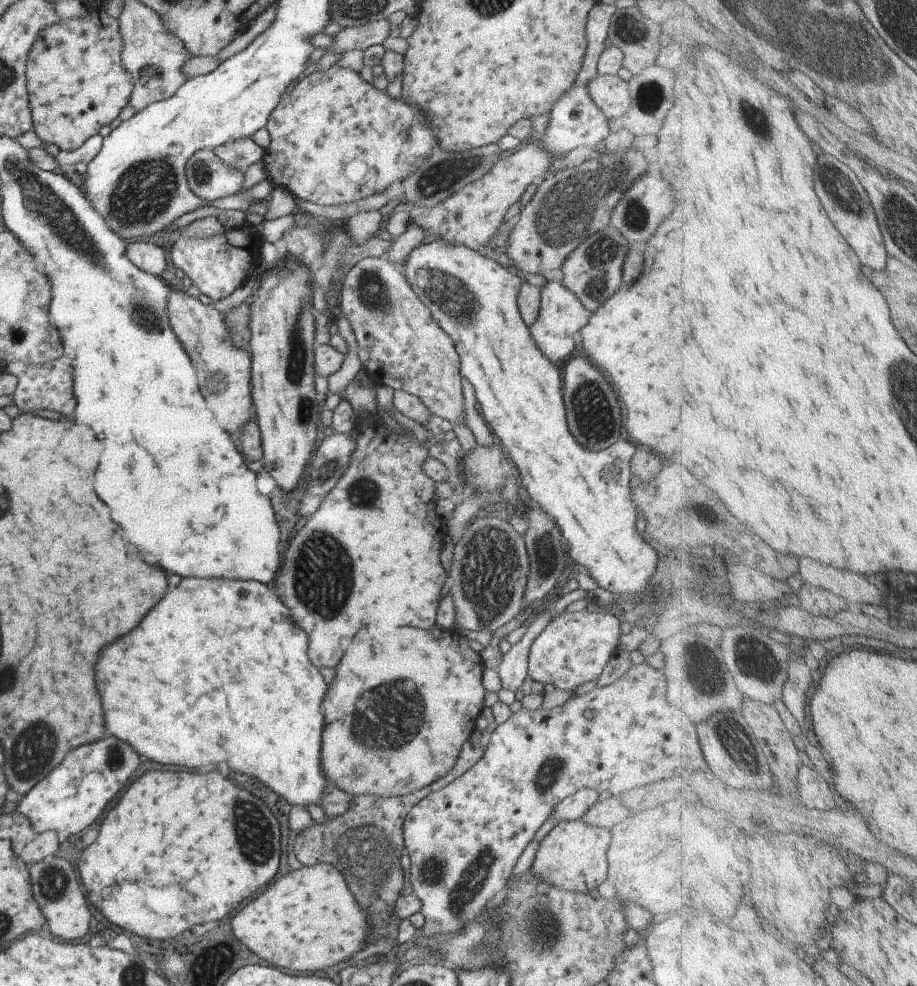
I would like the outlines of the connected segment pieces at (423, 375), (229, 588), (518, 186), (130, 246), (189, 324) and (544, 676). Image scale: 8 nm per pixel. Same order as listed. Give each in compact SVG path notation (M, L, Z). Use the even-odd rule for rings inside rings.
M365 257L358 260L346 272L342 288L337 296L336 310L347 320L353 331L361 370L374 385L385 384L393 389L416 396L430 412L451 424L465 423L463 397L461 397L461 376L458 368L460 358L453 341L434 321L430 310L411 290L400 268L381 257Z
M183 578L177 586L167 588L161 602L153 606L141 618L137 628L131 634L117 638L117 642L105 646L93 666L93 676L97 682L97 692L101 698L101 708L105 714L105 732L115 736L121 742L129 742L131 750L135 750L141 758L167 764L167 766L183 766L183 768L199 768L207 764L227 762L227 766L235 772L255 776L265 786L269 786L275 794L284 798L291 805L305 807L305 804L320 806L320 798L324 796L325 780L319 770L319 736L323 728L323 716L319 712L319 704L325 696L325 684L315 670L315 666L307 660L307 640L305 634L291 622L287 608L277 600L271 585L259 584L255 580L199 580L199 578Z
M524 141L511 155L497 159L481 178L461 187L439 204L432 207L406 206L411 223L416 222L426 232L426 235L437 234L440 236L439 240L445 241L447 244L465 245L468 249L477 250L495 234L502 218L508 213L507 210L518 203L525 188L535 179L541 179L543 175L551 171L551 166L552 158L545 149L539 146L539 142L527 143Z
M141 240L125 242L125 244L127 258L139 270L156 277L165 270L163 248Z
M170 288L167 312L174 335L199 374L201 396L205 398L209 410L215 414L217 422L227 428L227 432L237 432L254 414L250 395L249 354L230 341L225 315L212 305L202 304L197 298L187 296L184 289ZM213 374L221 374L223 382L219 386L211 386L209 376Z
M599 610L561 613L531 641L526 675L539 684L551 684L559 690L573 690L585 682L593 682L605 664L618 650L619 615Z

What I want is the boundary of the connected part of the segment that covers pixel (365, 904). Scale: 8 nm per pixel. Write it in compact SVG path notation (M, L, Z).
M467 740L461 745L461 750L451 770L429 786L396 797L354 795L351 806L343 815L328 818L323 824L317 824L312 820L313 825L309 825L307 829L301 829L300 833L296 834L292 846L297 862L302 864L329 863L329 866L334 866L345 878L346 886L356 904L370 915L370 933L364 940L361 954L369 955L369 958L377 958L377 954L389 954L389 946L393 946L393 934L397 934L397 926L401 920L392 917L391 903L399 896L398 891L401 890L402 878L405 878L405 870L399 865L401 850L404 847L402 845L402 824L405 816L426 794L447 786L452 780L459 778L461 774L469 770L469 767L473 766L478 758L481 758L481 753L480 747L472 746Z

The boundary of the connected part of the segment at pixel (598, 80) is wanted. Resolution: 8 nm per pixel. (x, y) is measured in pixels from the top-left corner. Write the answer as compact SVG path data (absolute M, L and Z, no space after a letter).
M597 75L588 82L586 91L607 119L619 118L630 108L627 86L617 75Z

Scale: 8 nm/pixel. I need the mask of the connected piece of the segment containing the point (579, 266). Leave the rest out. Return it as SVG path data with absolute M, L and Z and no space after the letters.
M607 226L579 243L560 266L562 285L575 294L590 314L619 288L621 262L628 248L626 239L613 227Z

